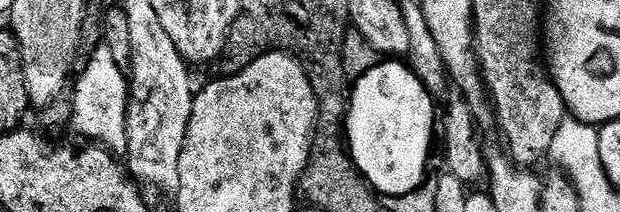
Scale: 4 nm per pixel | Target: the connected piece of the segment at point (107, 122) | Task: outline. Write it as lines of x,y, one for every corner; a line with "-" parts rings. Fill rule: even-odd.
99,46
91,56
87,69
77,76
75,86
75,103
70,127
88,136
88,141
102,146
112,154
123,154
127,151
127,114
125,105
129,99
125,87
125,74
112,60
108,59
105,47

